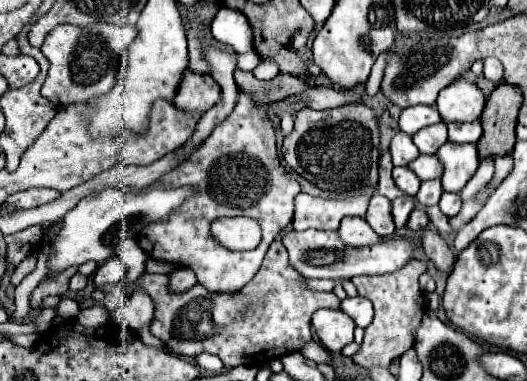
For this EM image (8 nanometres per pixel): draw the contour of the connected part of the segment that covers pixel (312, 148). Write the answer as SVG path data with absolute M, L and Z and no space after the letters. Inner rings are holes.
M363 102L331 110L303 108L295 114L295 128L283 140L285 162L321 190L347 192L377 184L379 124L377 114ZM325 182L325 184L319 184Z

